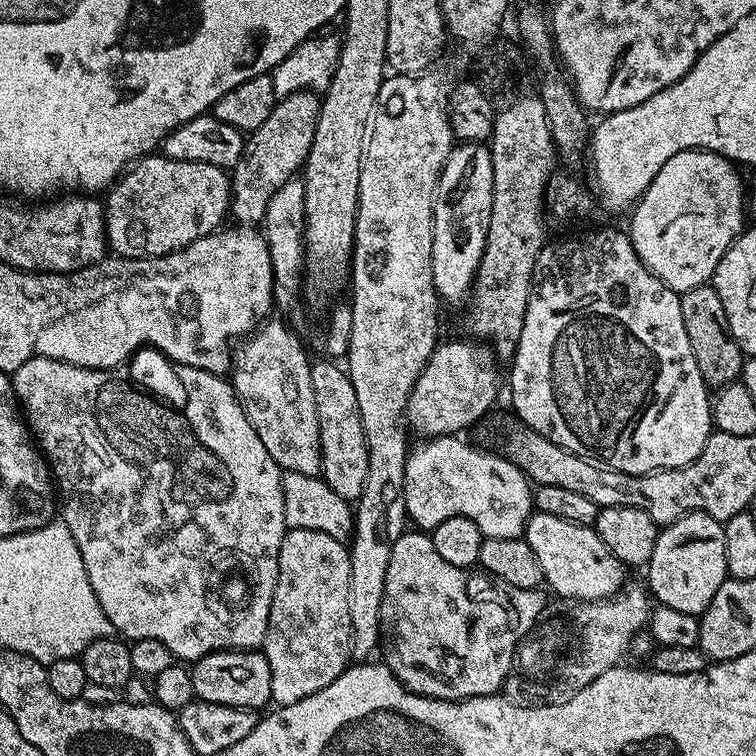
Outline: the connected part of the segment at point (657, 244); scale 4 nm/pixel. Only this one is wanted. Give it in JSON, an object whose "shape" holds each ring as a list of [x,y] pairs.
{"shape":[[[693,150],[691,152],[679,152],[674,154],[674,158],[670,158],[670,162],[666,162],[666,166],[662,166],[662,170],[658,170],[658,174],[654,174],[654,182],[650,182],[650,186],[644,191],[643,196],[636,201],[631,209],[632,228],[627,229],[628,237],[632,240],[634,250],[638,254],[640,261],[648,267],[666,286],[670,286],[678,293],[686,293],[694,286],[702,286],[709,283],[714,274],[714,270],[718,266],[718,262],[722,262],[722,254],[726,254],[726,250],[736,241],[736,237],[745,231],[744,216],[746,217],[746,183],[740,177],[741,169],[737,167],[733,161],[719,156],[717,152],[705,152],[703,150]]]}

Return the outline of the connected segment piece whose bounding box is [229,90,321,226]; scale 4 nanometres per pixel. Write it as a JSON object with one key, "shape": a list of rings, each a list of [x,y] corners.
{"shape":[[[305,90],[281,98],[266,122],[249,135],[244,154],[230,174],[229,211],[232,218],[238,219],[235,221],[246,226],[263,223],[270,198],[307,163],[317,118],[320,116],[320,101],[321,97],[315,91]]]}

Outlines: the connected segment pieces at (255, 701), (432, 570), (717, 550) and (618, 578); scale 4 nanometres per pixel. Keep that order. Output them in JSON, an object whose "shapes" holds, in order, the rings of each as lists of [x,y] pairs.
{"shapes":[[[[229,650],[212,652],[191,665],[192,681],[197,700],[222,706],[260,710],[272,699],[270,690],[270,662],[260,650]]],[[[406,530],[394,542],[394,550],[390,550],[390,566],[386,566],[386,582],[382,594],[382,610],[380,611],[380,634],[382,637],[382,652],[384,648],[383,663],[388,665],[389,670],[397,676],[405,688],[411,692],[417,692],[430,698],[439,700],[469,700],[475,696],[494,696],[504,687],[504,681],[513,671],[512,651],[520,639],[527,637],[538,621],[545,615],[544,596],[540,588],[519,588],[508,585],[504,580],[499,580],[483,570],[473,570],[454,566],[434,550],[434,542],[431,535],[424,530]]],[[[688,512],[672,524],[661,527],[660,536],[654,542],[654,554],[646,565],[647,572],[646,587],[655,599],[657,596],[660,604],[670,606],[674,610],[682,610],[682,614],[699,617],[701,612],[708,609],[714,594],[718,594],[718,586],[722,586],[728,576],[723,523],[710,518],[704,512]]],[[[533,511],[528,524],[524,527],[522,537],[534,550],[534,558],[538,558],[538,566],[542,566],[544,584],[552,587],[565,601],[573,600],[605,600],[615,592],[619,592],[626,583],[626,566],[610,550],[606,550],[606,542],[596,532],[595,527],[587,524],[566,522],[562,518],[554,518],[554,514],[542,514]]]]}

